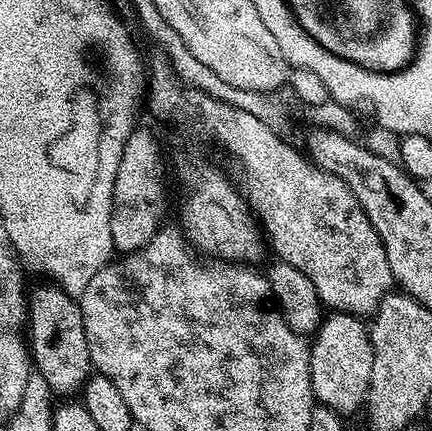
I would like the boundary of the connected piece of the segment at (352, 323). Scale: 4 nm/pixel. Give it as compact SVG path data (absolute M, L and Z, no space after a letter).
M330 312L317 328L309 346L314 398L340 415L353 413L360 405L362 408L369 396L373 348L369 325L361 321L364 320L355 313Z

